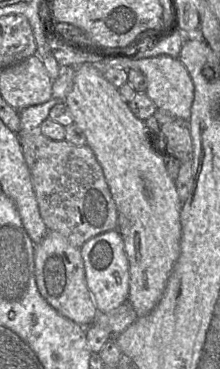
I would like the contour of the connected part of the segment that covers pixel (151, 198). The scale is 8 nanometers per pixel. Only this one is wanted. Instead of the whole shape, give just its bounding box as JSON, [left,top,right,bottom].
[64,63,182,317]

